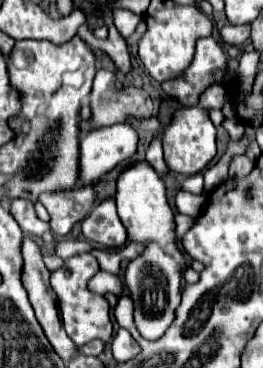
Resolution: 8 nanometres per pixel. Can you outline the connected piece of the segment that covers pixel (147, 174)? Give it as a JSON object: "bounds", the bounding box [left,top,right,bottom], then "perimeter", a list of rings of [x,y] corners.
{"bounds":[116,161,188,339],"perimeter":[[[136,161],[120,173],[120,177],[116,179],[116,205],[120,219],[128,229],[128,237],[148,243],[144,255],[130,261],[130,265],[126,267],[124,283],[128,287],[128,295],[134,299],[136,305],[138,331],[146,339],[158,339],[172,323],[174,311],[180,305],[184,289],[182,271],[186,271],[188,265],[176,245],[174,217],[166,201],[164,181],[158,177],[148,161]]]}

